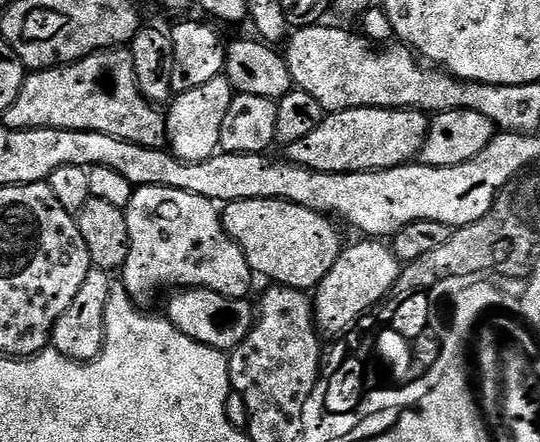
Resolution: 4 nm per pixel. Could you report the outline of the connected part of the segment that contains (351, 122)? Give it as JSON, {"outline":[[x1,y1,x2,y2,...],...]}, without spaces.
{"outline":[[360,107,345,109,339,113,327,113,316,131,311,131,309,135,304,135,304,139,296,139,296,143,285,146,284,157,295,165,321,173,371,173,381,169,395,169,411,164,421,154,430,122,431,118,421,109]]}

